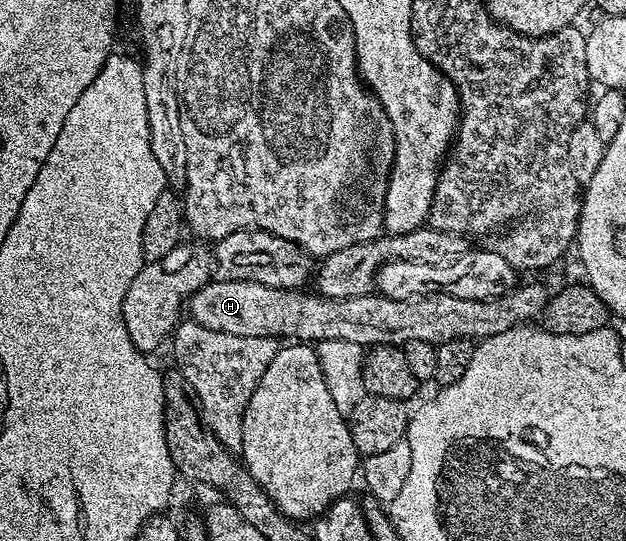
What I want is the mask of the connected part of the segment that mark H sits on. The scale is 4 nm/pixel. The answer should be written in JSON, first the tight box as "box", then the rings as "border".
{"box":[187,279,550,347],"border":[[[213,279],[195,290],[188,298],[187,311],[190,318],[199,325],[210,330],[225,331],[226,334],[241,335],[242,337],[293,335],[294,340],[303,343],[318,343],[329,339],[339,338],[353,342],[360,347],[374,347],[386,344],[397,337],[398,342],[406,343],[411,339],[421,339],[440,345],[445,342],[460,339],[482,339],[492,337],[519,326],[528,324],[542,314],[550,297],[550,290],[541,283],[516,284],[499,297],[483,298],[481,300],[461,299],[442,291],[435,293],[412,293],[408,297],[386,297],[380,293],[370,293],[363,296],[347,298],[327,297],[317,291],[305,293],[303,289],[281,289],[275,286],[263,285],[249,280],[222,281]]]}

